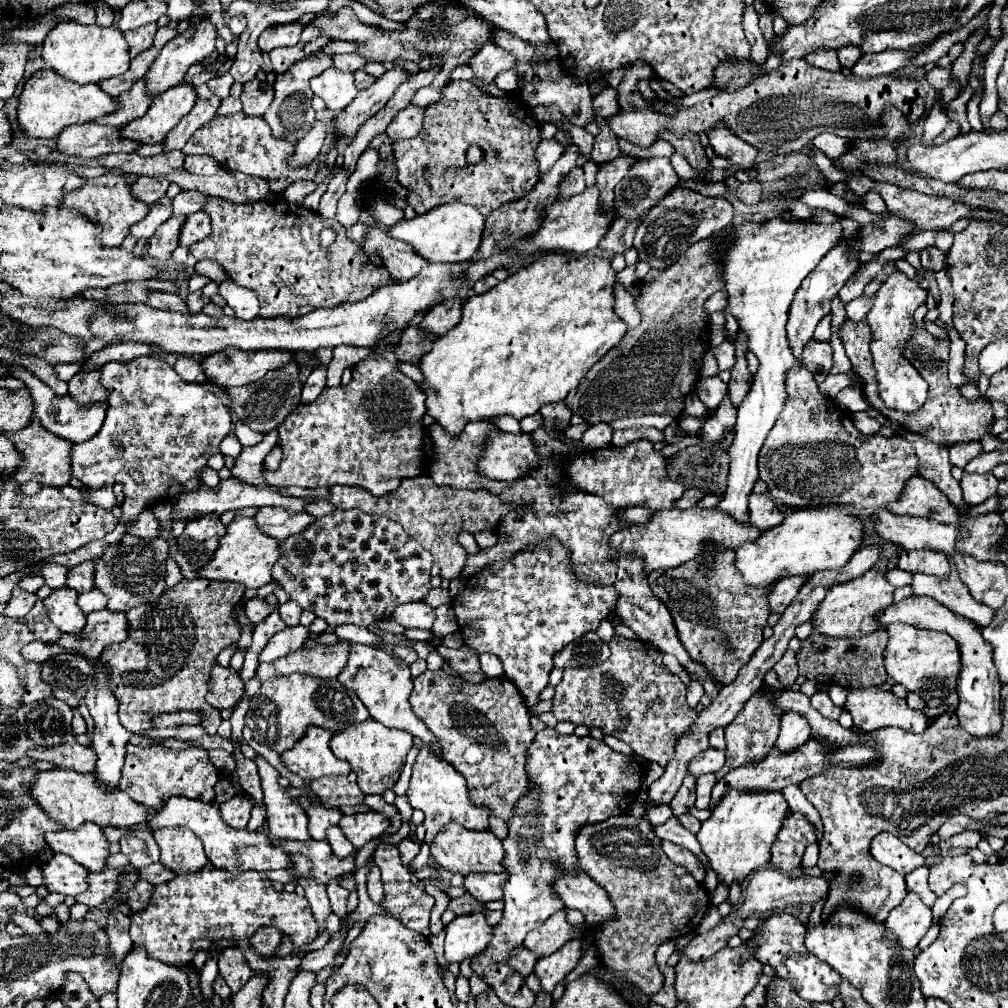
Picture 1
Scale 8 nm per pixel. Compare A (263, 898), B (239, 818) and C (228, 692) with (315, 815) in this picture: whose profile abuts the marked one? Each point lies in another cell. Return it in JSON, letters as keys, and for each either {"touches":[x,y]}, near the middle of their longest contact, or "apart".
{"A":"apart","B":"apart","C":"apart"}

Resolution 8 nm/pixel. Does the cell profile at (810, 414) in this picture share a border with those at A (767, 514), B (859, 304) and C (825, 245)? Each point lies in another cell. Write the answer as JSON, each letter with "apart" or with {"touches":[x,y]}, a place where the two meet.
{"A":{"touches":[772,496]},"B":"apart","C":{"touches":[776,419]}}

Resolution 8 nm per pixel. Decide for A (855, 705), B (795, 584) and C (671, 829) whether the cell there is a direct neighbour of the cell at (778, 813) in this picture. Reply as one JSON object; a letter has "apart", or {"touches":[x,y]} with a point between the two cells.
{"A":"apart","B":"apart","C":{"touches":[702,850]}}

